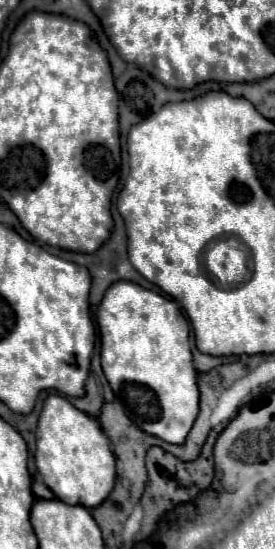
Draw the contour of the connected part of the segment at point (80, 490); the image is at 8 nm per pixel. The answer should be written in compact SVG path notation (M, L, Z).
M50 394L44 400L36 428L34 458L36 458L36 468L44 478L44 484L54 492L58 500L66 504L96 508L114 488L116 458L110 450L108 436L100 428L100 422L80 412L60 394Z

